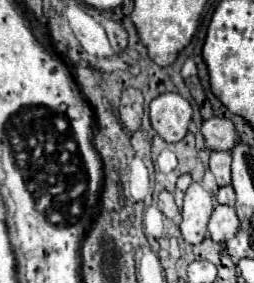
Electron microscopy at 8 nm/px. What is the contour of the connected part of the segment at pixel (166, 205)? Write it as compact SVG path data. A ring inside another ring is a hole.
M163 190L163 192L159 194L159 208L161 208L161 212L163 212L169 220L173 220L173 218L177 216L177 212L179 212L179 208L177 208L177 204L175 204L175 200L173 200L173 194L167 192L167 190Z

